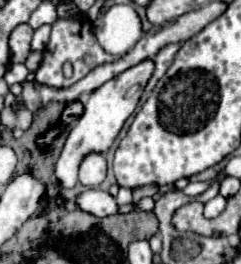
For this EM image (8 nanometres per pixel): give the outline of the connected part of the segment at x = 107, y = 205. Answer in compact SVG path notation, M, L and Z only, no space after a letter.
M86 189L84 193L78 195L76 205L80 211L90 213L94 217L108 217L108 215L118 213L118 205L110 197L110 193L104 193L100 189Z

